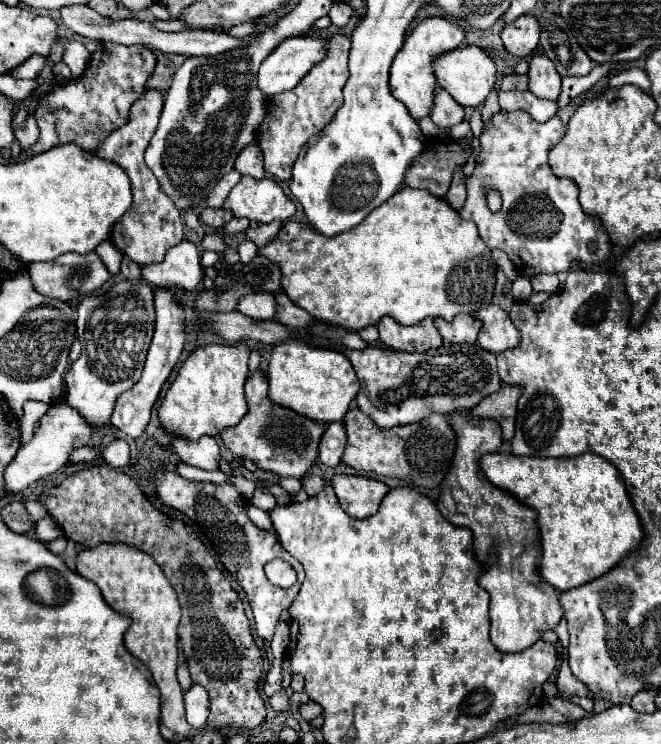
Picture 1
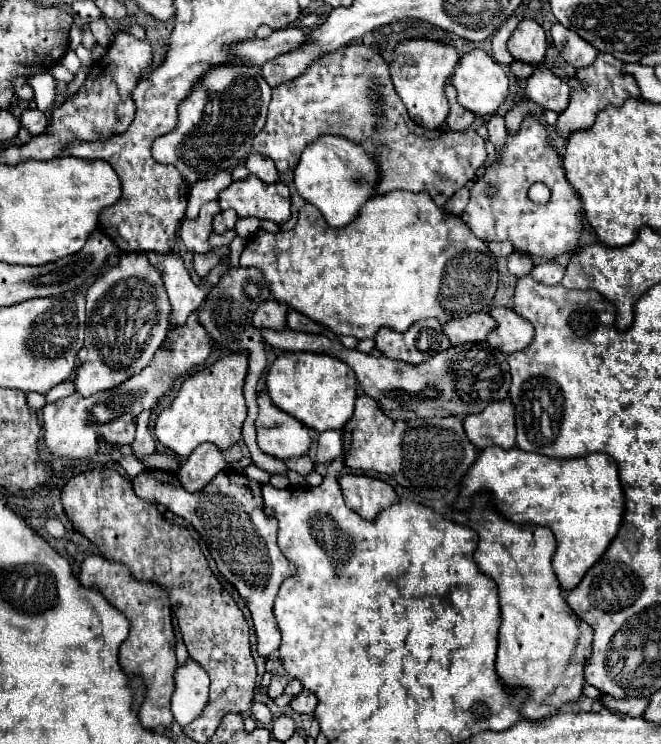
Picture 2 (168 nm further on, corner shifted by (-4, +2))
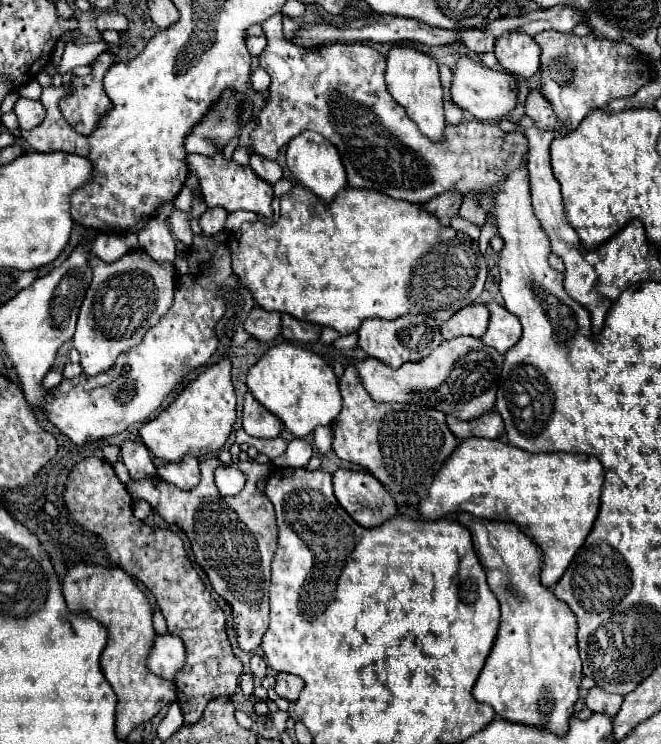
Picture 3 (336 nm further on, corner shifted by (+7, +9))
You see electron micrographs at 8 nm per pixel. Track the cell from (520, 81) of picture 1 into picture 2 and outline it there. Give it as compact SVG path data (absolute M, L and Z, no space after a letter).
M513 61L513 63L509 65L509 69L511 69L511 73L513 73L515 77L519 77L519 79L525 79L525 77L529 77L529 75L533 73L533 67L531 67L529 63L521 63L521 61Z

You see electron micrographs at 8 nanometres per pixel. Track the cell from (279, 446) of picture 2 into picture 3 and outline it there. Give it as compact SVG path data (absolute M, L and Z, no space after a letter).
M250 392L244 398L244 412L242 412L242 428L248 436L256 438L278 438L284 430L284 424L268 412Z

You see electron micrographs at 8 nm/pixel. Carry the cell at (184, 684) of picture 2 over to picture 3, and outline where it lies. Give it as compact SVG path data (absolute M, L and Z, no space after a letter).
M172 634L156 636L152 656L148 658L148 668L156 676L174 682L184 664L186 664L186 648L180 642L180 638Z

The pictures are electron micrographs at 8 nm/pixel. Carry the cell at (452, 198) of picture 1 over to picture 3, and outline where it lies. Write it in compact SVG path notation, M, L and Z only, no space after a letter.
M448 190L446 194L440 194L440 196L432 198L432 200L428 200L428 202L424 204L424 208L426 208L430 214L436 214L436 218L440 220L440 224L448 226L450 218L458 214L460 204L462 204L462 194L460 194L460 192L456 194L456 190Z

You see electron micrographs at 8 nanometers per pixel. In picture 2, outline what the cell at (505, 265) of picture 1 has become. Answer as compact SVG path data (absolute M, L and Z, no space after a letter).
M510 241L502 243L489 242L487 247L493 251L493 255L496 257L509 257L514 252L514 247Z

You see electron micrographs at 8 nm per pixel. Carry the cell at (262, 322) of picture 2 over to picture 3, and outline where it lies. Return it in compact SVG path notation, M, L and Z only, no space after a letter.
M254 306L244 322L244 328L256 340L270 342L280 332L280 316L278 316L278 312L266 312L264 308Z

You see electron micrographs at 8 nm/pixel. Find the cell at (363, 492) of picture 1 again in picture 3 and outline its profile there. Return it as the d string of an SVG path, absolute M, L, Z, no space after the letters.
M336 470L334 496L364 528L374 528L396 514L396 502L376 478L362 470Z

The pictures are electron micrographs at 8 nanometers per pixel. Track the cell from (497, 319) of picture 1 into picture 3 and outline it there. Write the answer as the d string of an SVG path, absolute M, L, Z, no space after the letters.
M490 302L486 304L490 310L490 326L482 336L482 342L496 348L500 354L504 354L508 348L512 348L520 336L522 336L522 326L520 320L510 314L504 306Z

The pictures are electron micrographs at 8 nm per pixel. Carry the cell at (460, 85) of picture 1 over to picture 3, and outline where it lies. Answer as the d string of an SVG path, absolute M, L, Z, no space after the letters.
M460 56L452 76L452 100L462 110L470 112L480 120L502 120L516 106L516 80L512 74L492 70L470 56Z

